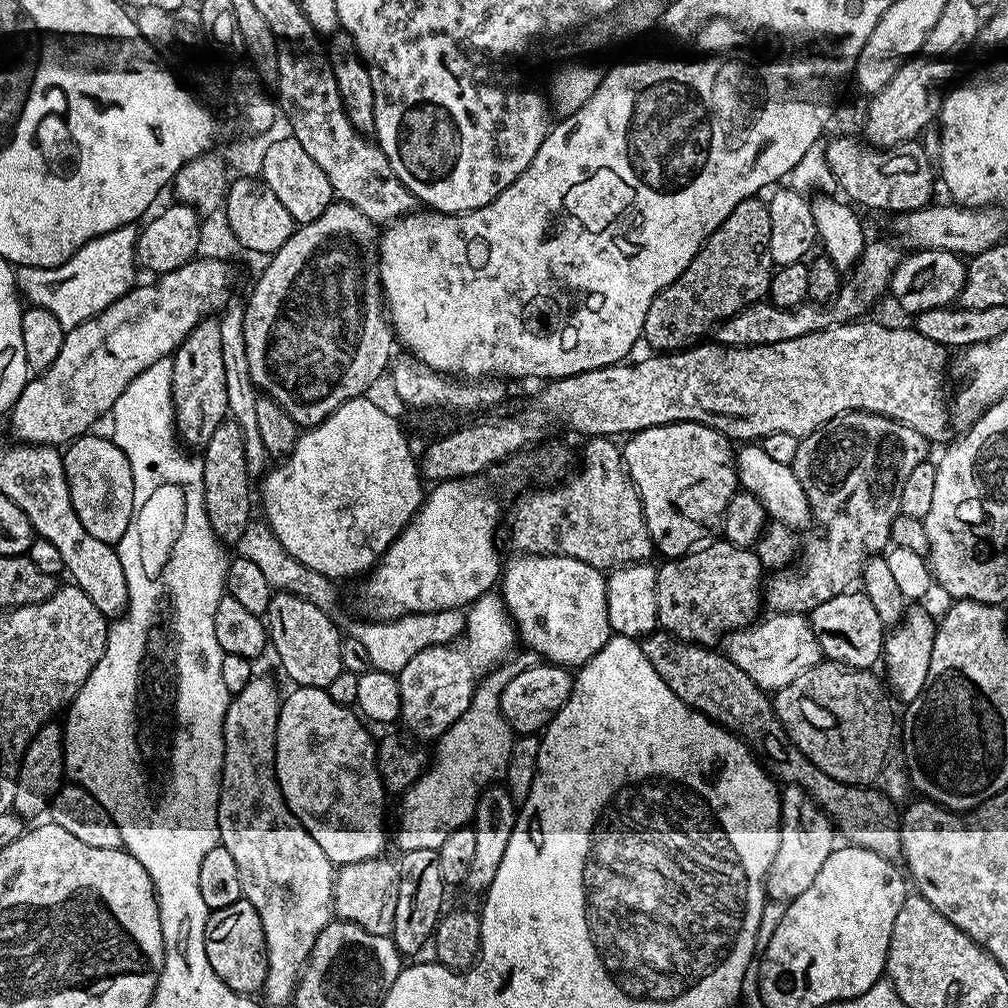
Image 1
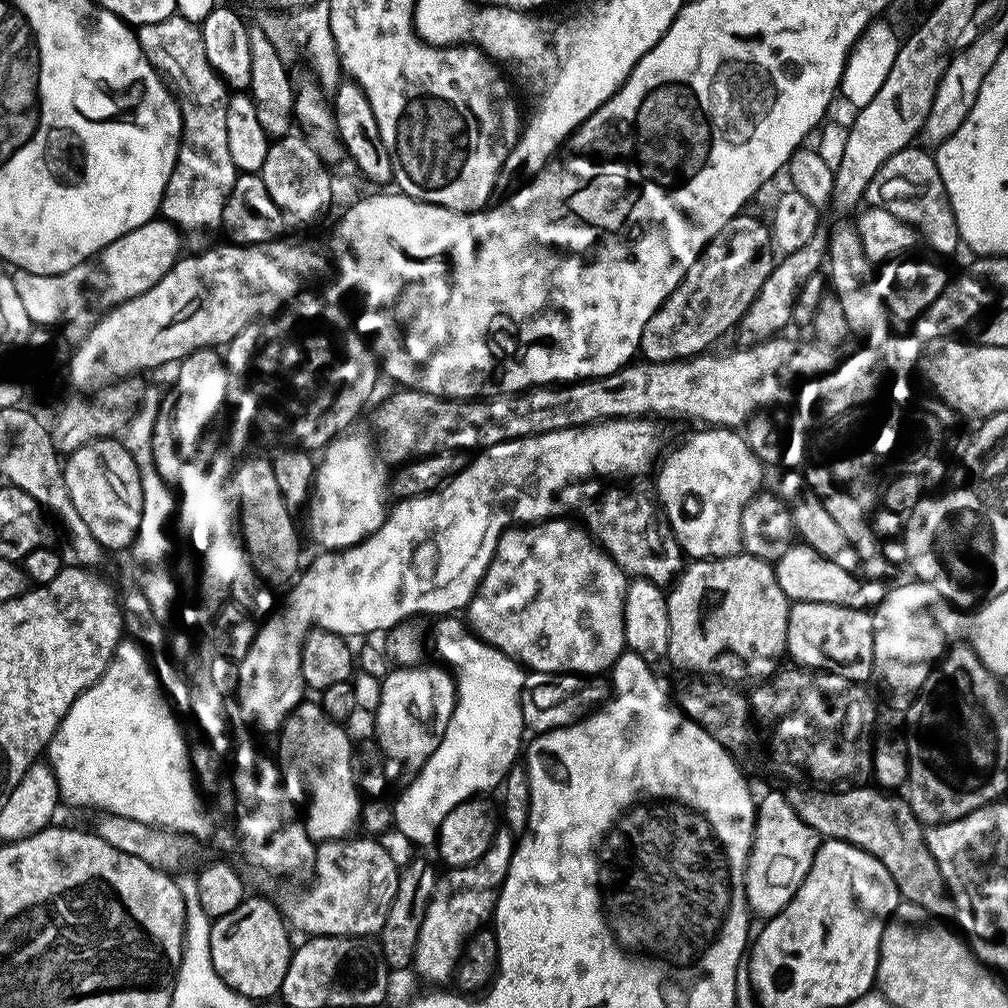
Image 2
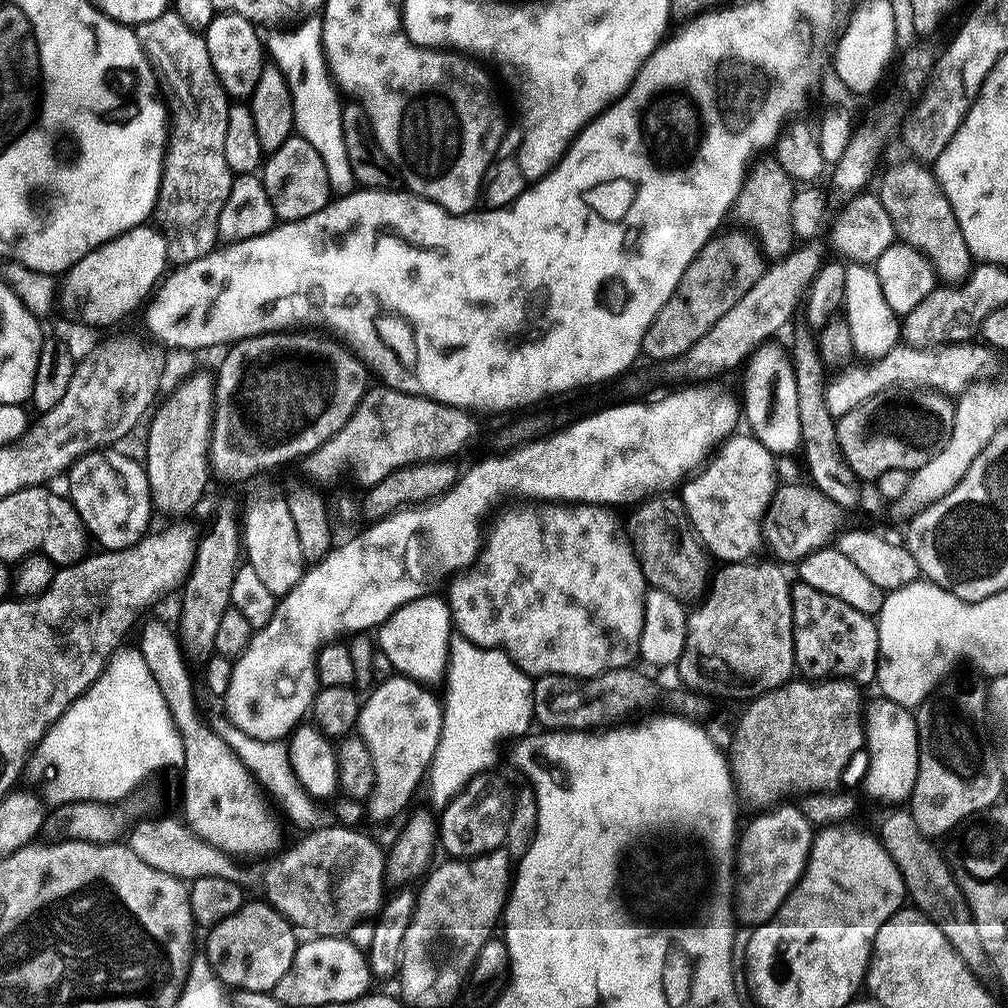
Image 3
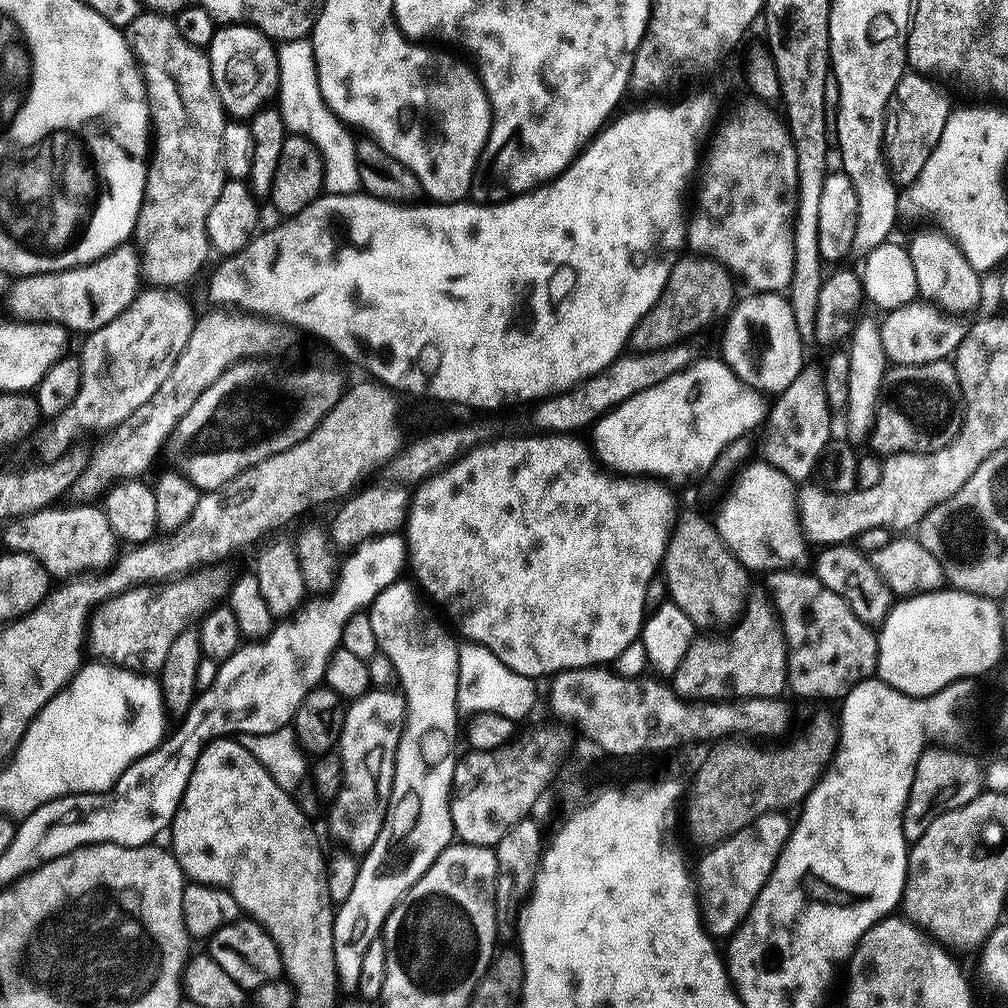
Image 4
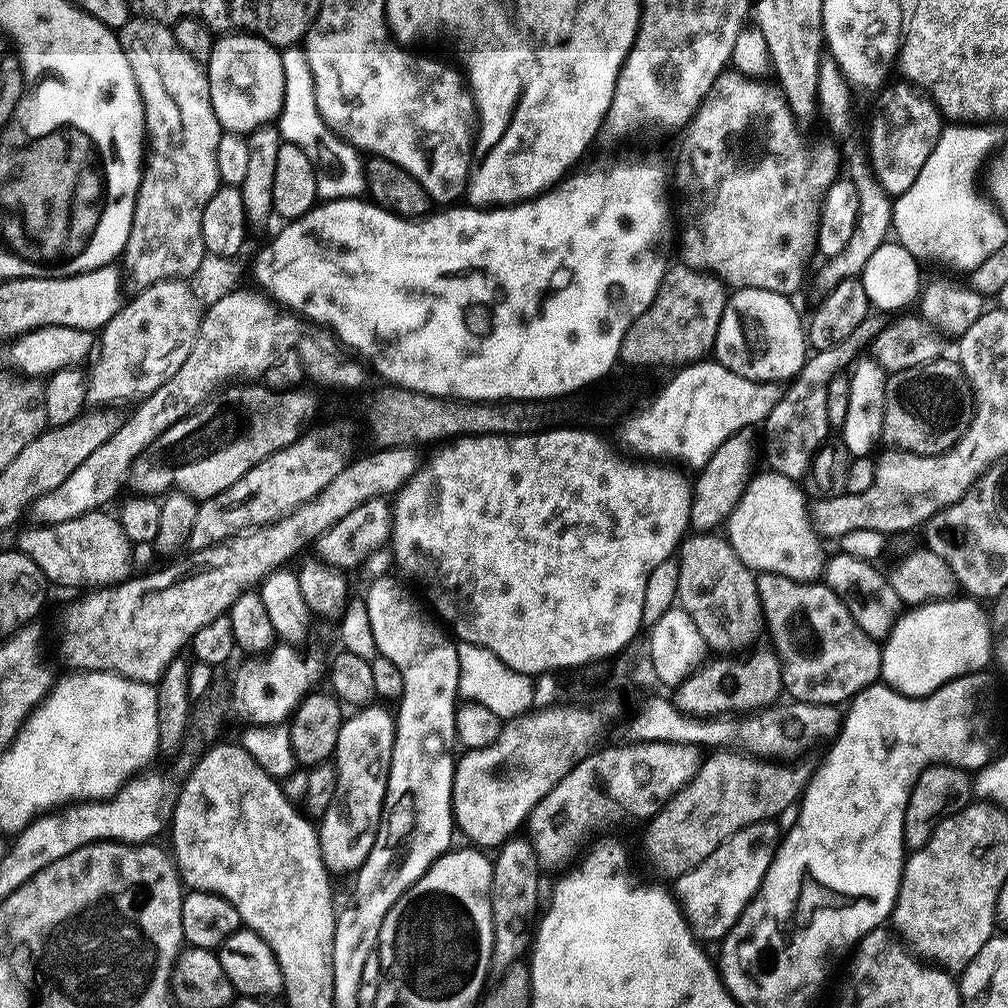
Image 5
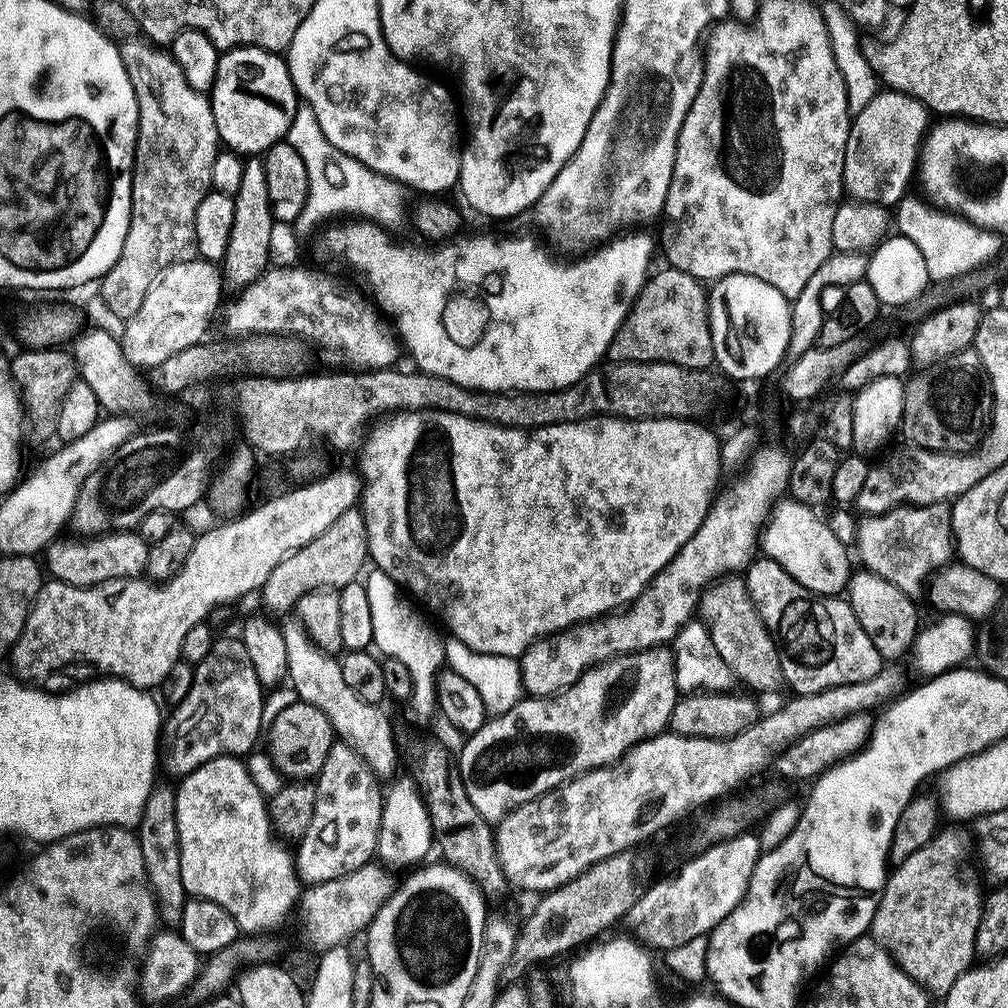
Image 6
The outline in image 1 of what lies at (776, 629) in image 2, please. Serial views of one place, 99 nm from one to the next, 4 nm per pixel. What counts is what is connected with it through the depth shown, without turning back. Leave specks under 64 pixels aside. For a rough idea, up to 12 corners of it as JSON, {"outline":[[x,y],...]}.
{"outline":[[705,543],[656,569],[659,627],[715,645],[761,615],[752,548]]}

